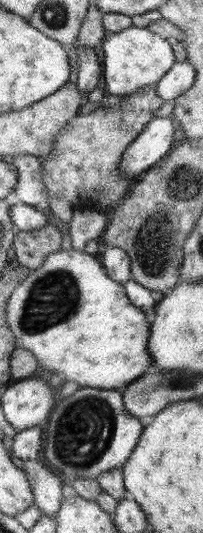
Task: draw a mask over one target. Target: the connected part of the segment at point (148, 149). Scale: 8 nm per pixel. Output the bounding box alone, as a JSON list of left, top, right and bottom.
[118,116,175,179]

